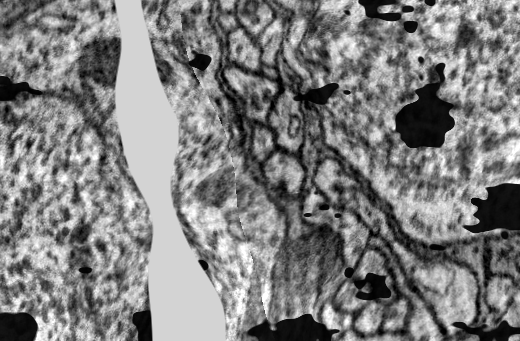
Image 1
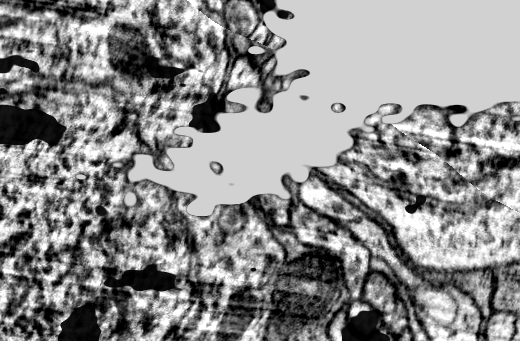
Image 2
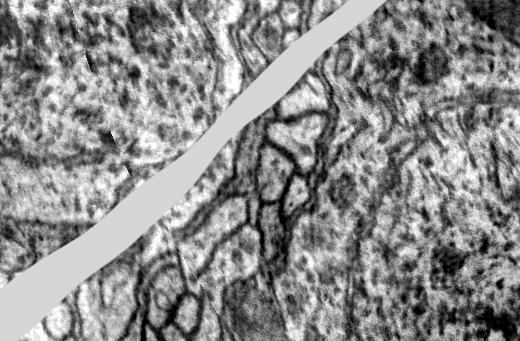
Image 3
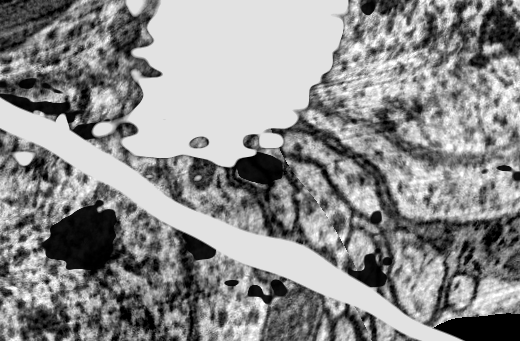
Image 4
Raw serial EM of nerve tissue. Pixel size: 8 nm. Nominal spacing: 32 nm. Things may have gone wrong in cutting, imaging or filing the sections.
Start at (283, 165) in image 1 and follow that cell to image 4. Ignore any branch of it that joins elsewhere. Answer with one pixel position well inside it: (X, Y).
(281, 198)

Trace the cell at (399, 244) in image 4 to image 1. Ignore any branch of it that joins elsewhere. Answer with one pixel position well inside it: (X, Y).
(457, 311)

